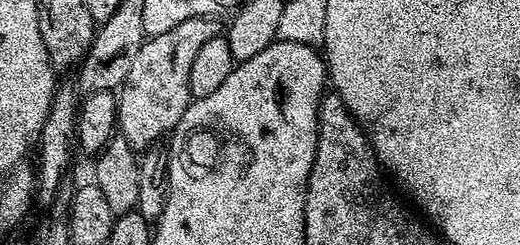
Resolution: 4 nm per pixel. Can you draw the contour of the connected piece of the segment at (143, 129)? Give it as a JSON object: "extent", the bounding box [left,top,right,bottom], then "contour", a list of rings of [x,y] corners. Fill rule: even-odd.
{"extent":[117,16,218,150],"contour":[[[197,16],[193,20],[179,22],[175,30],[167,30],[164,34],[146,39],[131,70],[127,70],[127,78],[117,96],[119,135],[134,150],[144,150],[164,141],[183,118],[191,103],[189,79],[195,54],[199,54],[203,42],[218,35],[217,24],[216,19]]]}

